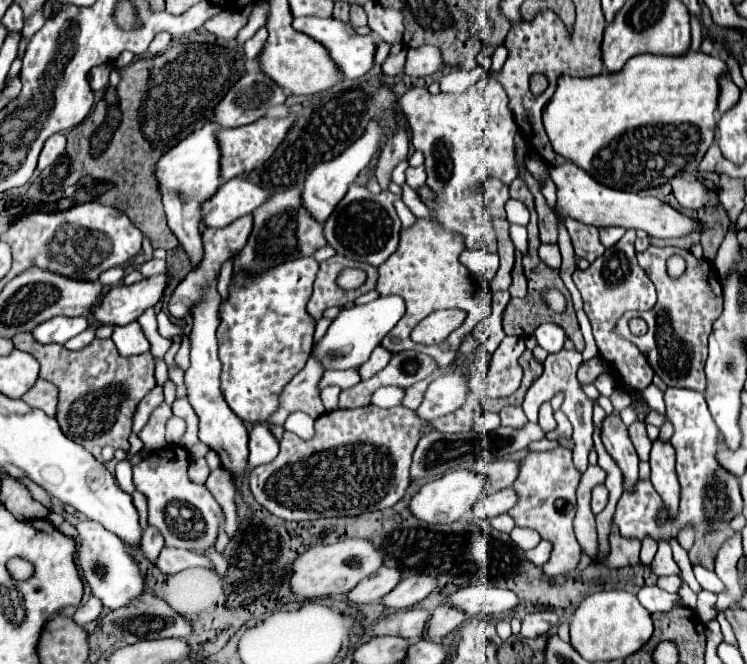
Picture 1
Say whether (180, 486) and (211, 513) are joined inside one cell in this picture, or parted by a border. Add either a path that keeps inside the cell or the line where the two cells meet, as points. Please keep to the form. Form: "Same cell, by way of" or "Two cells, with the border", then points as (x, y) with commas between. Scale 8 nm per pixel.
Same cell, by way of (198, 502)

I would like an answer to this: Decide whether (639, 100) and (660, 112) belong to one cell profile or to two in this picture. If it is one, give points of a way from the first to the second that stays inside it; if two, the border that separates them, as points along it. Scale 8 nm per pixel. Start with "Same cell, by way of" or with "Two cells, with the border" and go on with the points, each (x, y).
Same cell, by way of (650, 102)

